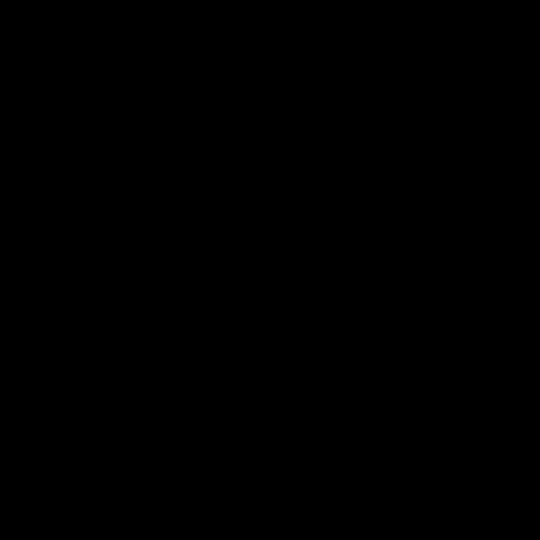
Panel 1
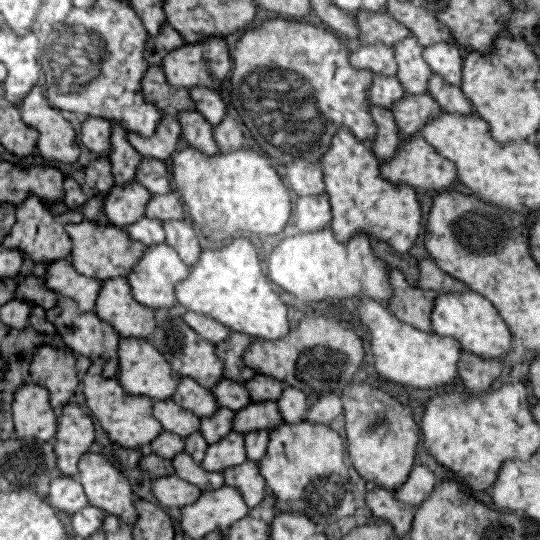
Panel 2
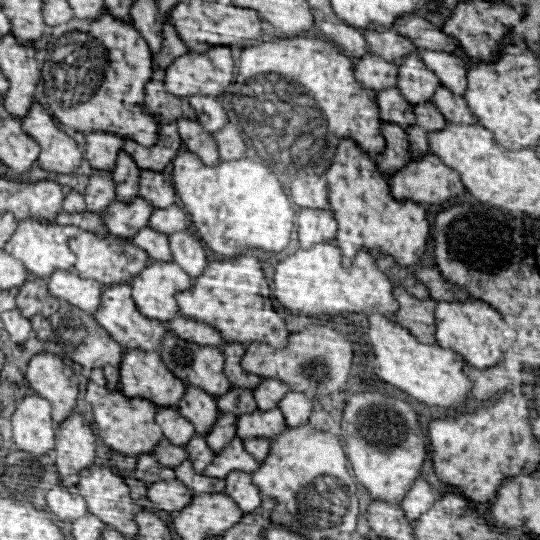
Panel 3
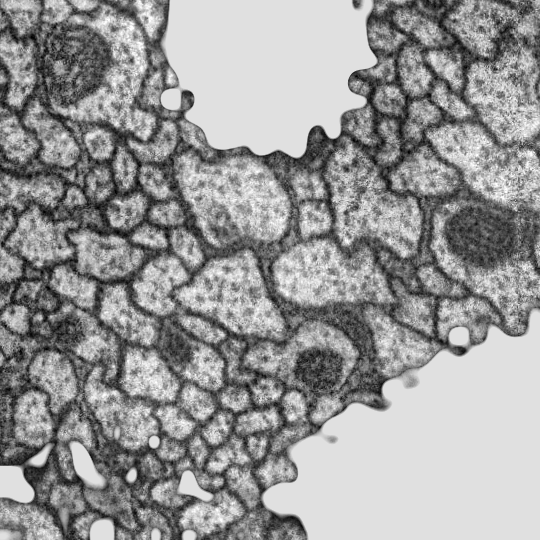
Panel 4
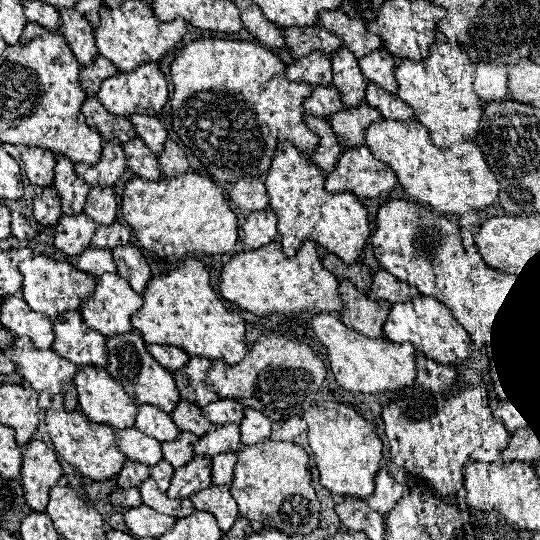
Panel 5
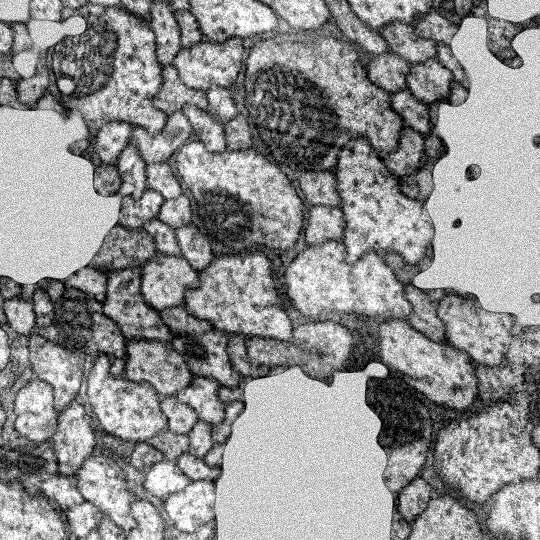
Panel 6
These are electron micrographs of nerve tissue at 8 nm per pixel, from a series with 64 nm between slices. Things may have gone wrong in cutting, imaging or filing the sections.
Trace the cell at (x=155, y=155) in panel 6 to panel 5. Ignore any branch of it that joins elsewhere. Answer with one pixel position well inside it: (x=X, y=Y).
(x=106, y=174)

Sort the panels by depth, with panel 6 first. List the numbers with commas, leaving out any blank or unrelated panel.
6, 3, 4, 2, 5

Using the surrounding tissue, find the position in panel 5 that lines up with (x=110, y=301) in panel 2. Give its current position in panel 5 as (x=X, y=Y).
(x=67, y=339)

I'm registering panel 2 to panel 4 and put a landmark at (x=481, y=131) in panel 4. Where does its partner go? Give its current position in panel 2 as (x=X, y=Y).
(x=481, y=131)

